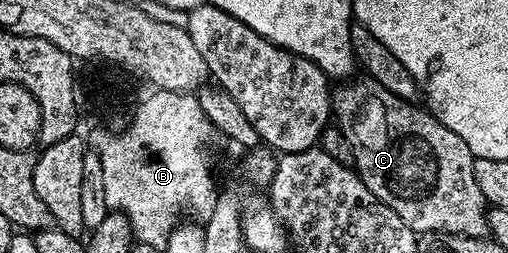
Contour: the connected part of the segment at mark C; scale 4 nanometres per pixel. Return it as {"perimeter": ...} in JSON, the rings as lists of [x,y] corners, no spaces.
{"perimeter":[[[367,78],[349,79],[330,96],[335,123],[354,150],[354,171],[413,232],[449,232],[459,236],[489,235],[486,201],[474,178],[470,146],[419,103],[390,94]]]}

